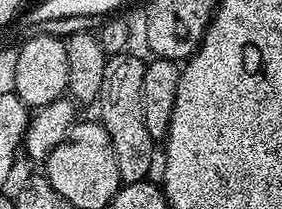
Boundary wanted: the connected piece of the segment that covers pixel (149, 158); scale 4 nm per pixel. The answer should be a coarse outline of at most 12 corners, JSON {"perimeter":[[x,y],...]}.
{"perimeter":[[147,63],[105,65],[97,100],[123,183],[142,183],[157,141],[145,125]]}

